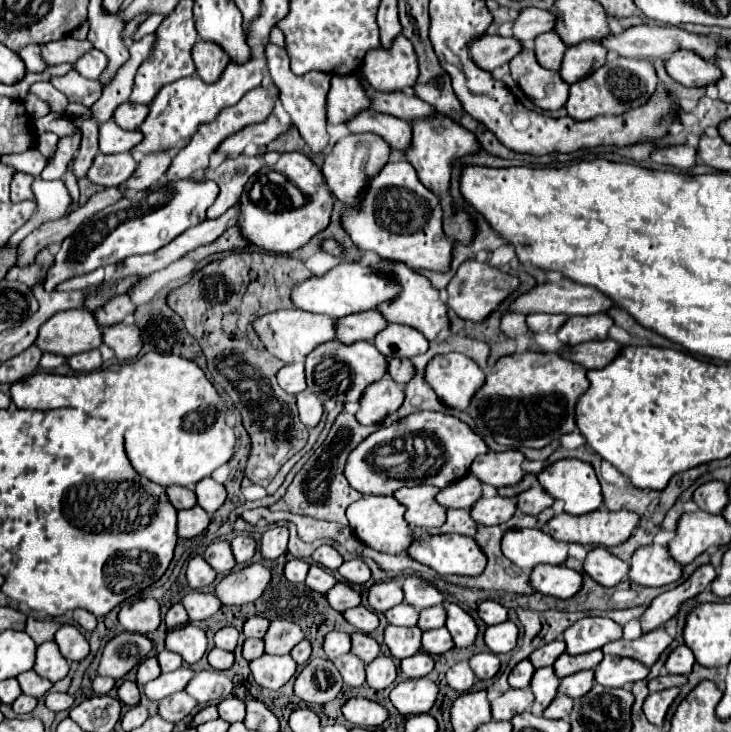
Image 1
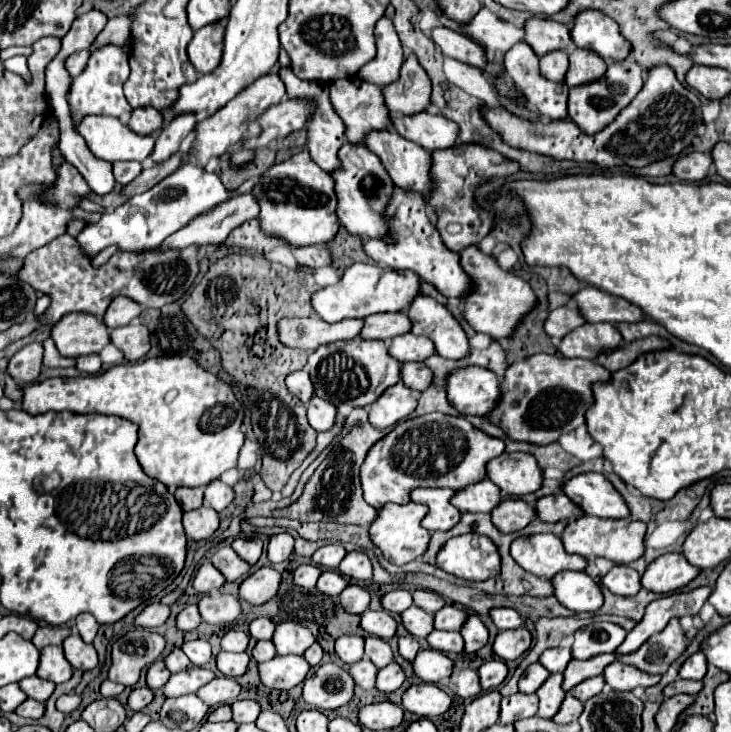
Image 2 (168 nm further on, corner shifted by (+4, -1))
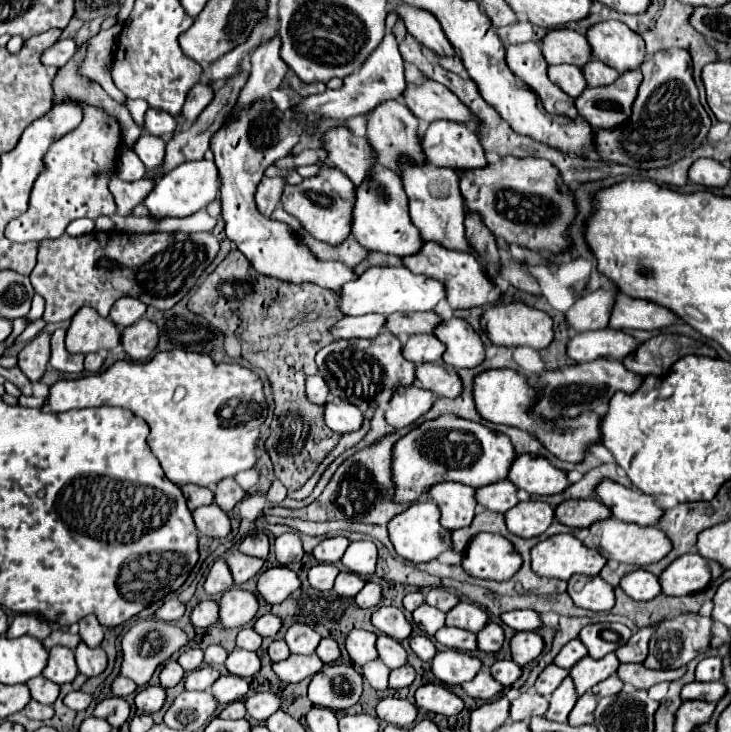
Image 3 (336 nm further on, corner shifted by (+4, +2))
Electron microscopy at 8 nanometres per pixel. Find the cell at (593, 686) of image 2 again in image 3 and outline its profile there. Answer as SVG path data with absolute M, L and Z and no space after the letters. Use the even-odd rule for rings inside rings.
M614 672L607 679L604 679L600 685L592 687L592 693L600 699L600 697L608 697L608 695L618 695L622 691L624 683L620 681L617 672Z

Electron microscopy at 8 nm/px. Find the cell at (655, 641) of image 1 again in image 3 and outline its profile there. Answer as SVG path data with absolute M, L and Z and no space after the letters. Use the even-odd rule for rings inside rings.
M680 613L670 619L664 619L650 639L650 653L644 665L648 669L678 669L688 665L694 657L704 653L710 647L712 639L712 619L702 617L700 613Z

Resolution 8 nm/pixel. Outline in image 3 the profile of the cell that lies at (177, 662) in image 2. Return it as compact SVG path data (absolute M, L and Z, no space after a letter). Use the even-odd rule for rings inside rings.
M196 647L196 649L188 649L188 651L184 651L184 653L178 657L178 663L184 667L186 673L198 669L198 667L202 665L202 661L204 661L204 651L198 649L198 647Z

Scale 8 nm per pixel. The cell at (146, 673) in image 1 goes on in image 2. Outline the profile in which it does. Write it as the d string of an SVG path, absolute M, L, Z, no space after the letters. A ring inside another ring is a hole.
M156 660L156 662L148 668L148 672L146 672L146 684L148 684L150 690L158 690L158 688L164 686L164 682L168 680L168 676L170 676L170 672L166 670L164 662L162 662L162 660Z

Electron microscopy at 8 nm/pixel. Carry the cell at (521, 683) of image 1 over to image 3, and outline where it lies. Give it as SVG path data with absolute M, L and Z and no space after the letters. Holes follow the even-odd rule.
M552 663L552 665L548 665L548 667L540 673L540 677L538 677L538 681L536 681L536 691L538 691L540 695L544 695L544 697L550 697L550 695L560 687L560 683L564 681L564 677L568 677L568 675L570 675L568 669L560 669L560 667L556 667L556 665Z

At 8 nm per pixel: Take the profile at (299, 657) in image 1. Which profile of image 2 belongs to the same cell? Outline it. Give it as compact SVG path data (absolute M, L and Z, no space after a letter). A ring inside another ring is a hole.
M314 642L302 656L304 656L304 660L306 660L310 666L316 666L316 664L322 660L322 648L320 648L320 644Z

